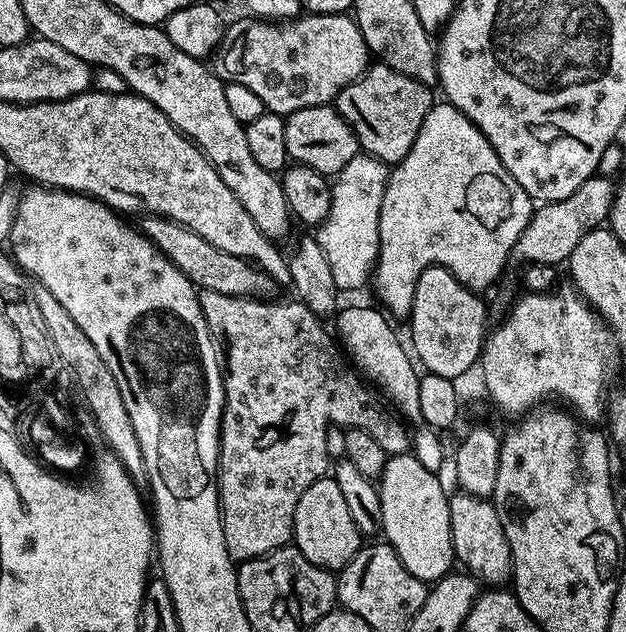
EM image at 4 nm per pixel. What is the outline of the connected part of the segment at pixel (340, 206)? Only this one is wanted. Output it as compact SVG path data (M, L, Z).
M358 153L341 172L334 175L331 186L331 207L329 216L317 227L317 237L321 244L321 252L325 252L325 260L329 260L329 269L333 271L333 284L341 292L359 290L370 283L373 278L375 261L379 259L379 221L381 220L381 200L385 196L388 163L374 158L372 154Z

